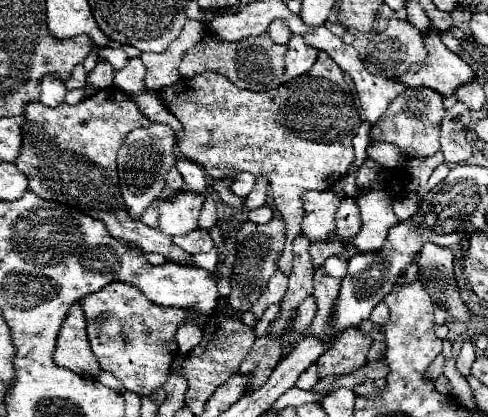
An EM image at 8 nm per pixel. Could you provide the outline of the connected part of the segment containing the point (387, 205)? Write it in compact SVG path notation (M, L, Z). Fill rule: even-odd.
M379 191L367 195L361 193L357 203L361 209L361 229L353 237L353 245L363 253L375 251L379 249L379 241L385 241L387 229L399 223L393 213L393 199L387 195L387 191Z

